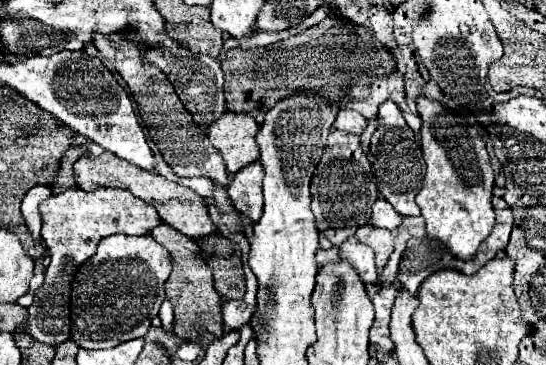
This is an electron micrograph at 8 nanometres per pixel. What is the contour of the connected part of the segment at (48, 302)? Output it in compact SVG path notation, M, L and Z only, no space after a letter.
M78 188L66 190L62 194L54 194L52 198L44 200L40 204L40 214L42 214L42 240L46 244L50 264L46 268L44 284L36 290L34 302L28 306L26 332L44 344L58 346L70 338L70 282L76 266L80 266L86 258L90 258L96 252L96 244L100 242L100 238L110 234L148 234L160 222L160 216L144 200L138 200L134 198L134 194L126 194L126 190L118 190L118 188L96 188L92 192L78 190Z

